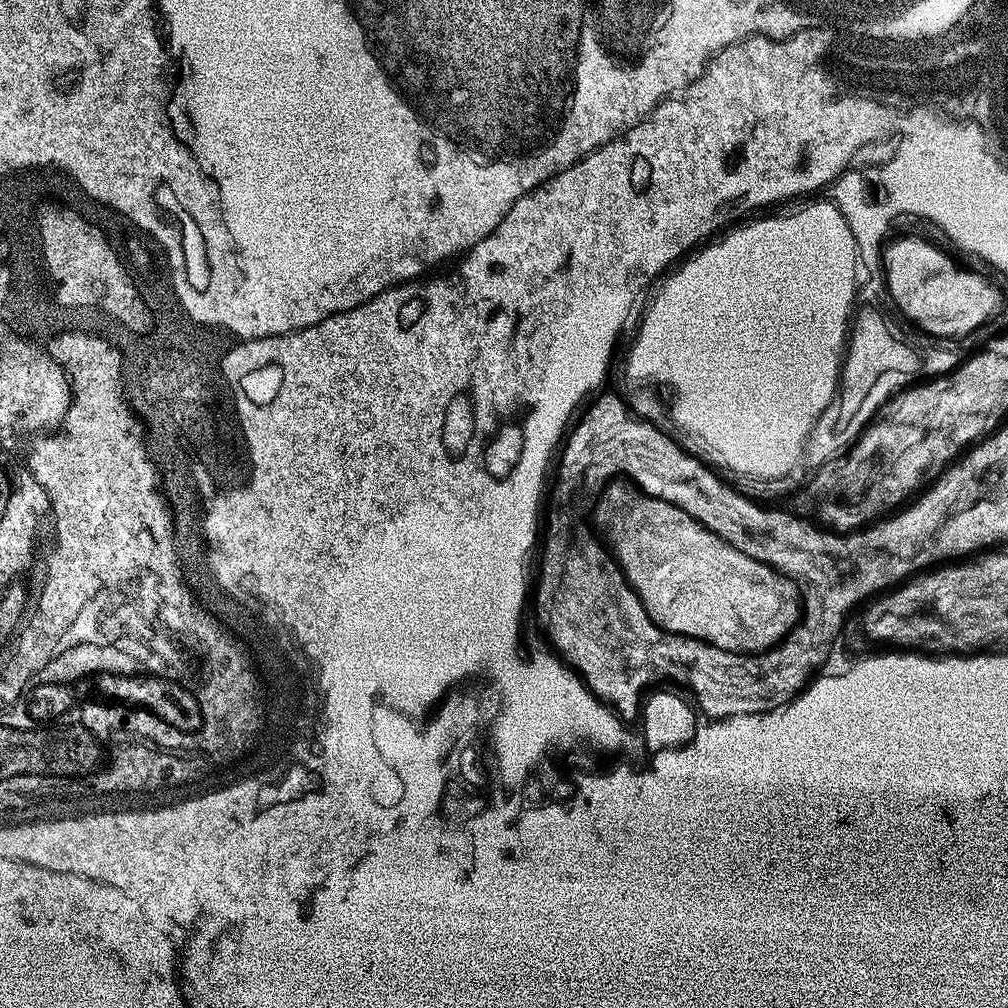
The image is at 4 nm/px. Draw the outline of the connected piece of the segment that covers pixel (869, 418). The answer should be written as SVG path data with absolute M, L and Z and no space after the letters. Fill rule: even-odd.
M848 230L848 236L852 236L852 300L848 302L848 312L844 312L844 316L836 316L836 320L844 320L844 328L840 328L840 332L844 332L844 336L840 336L840 356L836 356L836 380L832 380L832 396L828 396L828 404L824 404L824 408L816 412L812 428L804 432L804 444L800 444L800 460L796 460L796 456L776 456L776 464L772 464L772 468L776 468L776 476L752 476L748 468L744 468L744 472L736 472L736 468L728 468L724 460L712 462L712 473L720 477L723 484L728 484L730 490L743 492L748 500L783 501L784 494L793 492L816 468L830 466L833 460L839 460L856 443L856 437L861 436L864 429L872 425L874 413L872 400L868 400L868 388L864 388L864 384L848 384L848 388L844 388L844 376L848 376L848 360L852 360L852 344L856 344L860 320L868 320L868 316L864 316L864 300L869 300L874 294L874 272L864 266L860 236L856 236L854 230ZM780 460L784 460L784 468L788 468L788 472L780 472ZM788 460L792 460L792 464L788 464Z

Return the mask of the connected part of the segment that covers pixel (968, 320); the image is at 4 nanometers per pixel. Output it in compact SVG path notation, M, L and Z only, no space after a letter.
M896 238L893 244L883 249L882 273L888 283L887 295L897 304L900 316L916 316L924 328L932 328L932 332L965 332L969 337L975 333L996 312L1002 300L1002 293L993 286L979 271L969 270L961 266L948 253L938 250L924 238Z

